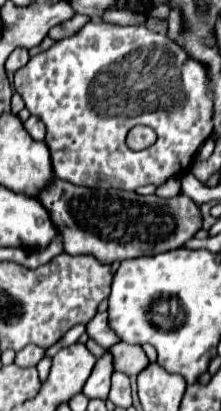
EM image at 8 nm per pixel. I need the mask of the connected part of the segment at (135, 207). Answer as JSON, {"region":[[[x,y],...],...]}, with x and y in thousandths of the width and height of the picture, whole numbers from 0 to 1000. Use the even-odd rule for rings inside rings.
{"region":[[[249,433],[176,472],[176,491],[195,491],[267,555],[303,618],[412,618],[466,642],[828,603],[919,550],[900,501],[837,472],[801,472],[792,482],[638,477],[620,467],[339,453]]]}

